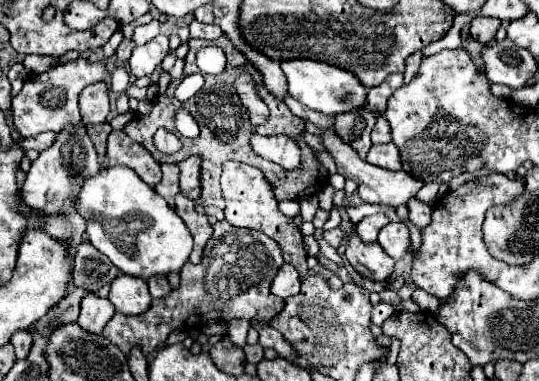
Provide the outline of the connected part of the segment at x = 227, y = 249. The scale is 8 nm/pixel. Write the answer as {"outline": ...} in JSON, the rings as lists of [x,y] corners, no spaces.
{"outline":[[[227,220],[213,224],[213,236],[207,240],[203,250],[203,260],[199,266],[187,262],[181,268],[181,284],[171,290],[165,298],[153,300],[151,308],[139,316],[127,316],[115,312],[115,316],[107,322],[103,336],[111,340],[121,352],[129,352],[133,344],[141,346],[143,354],[149,356],[159,350],[167,336],[173,330],[187,328],[189,324],[207,324],[211,320],[259,320],[269,322],[275,314],[283,310],[283,300],[271,294],[269,286],[283,264],[281,248],[259,230],[235,228],[227,224]]]}

